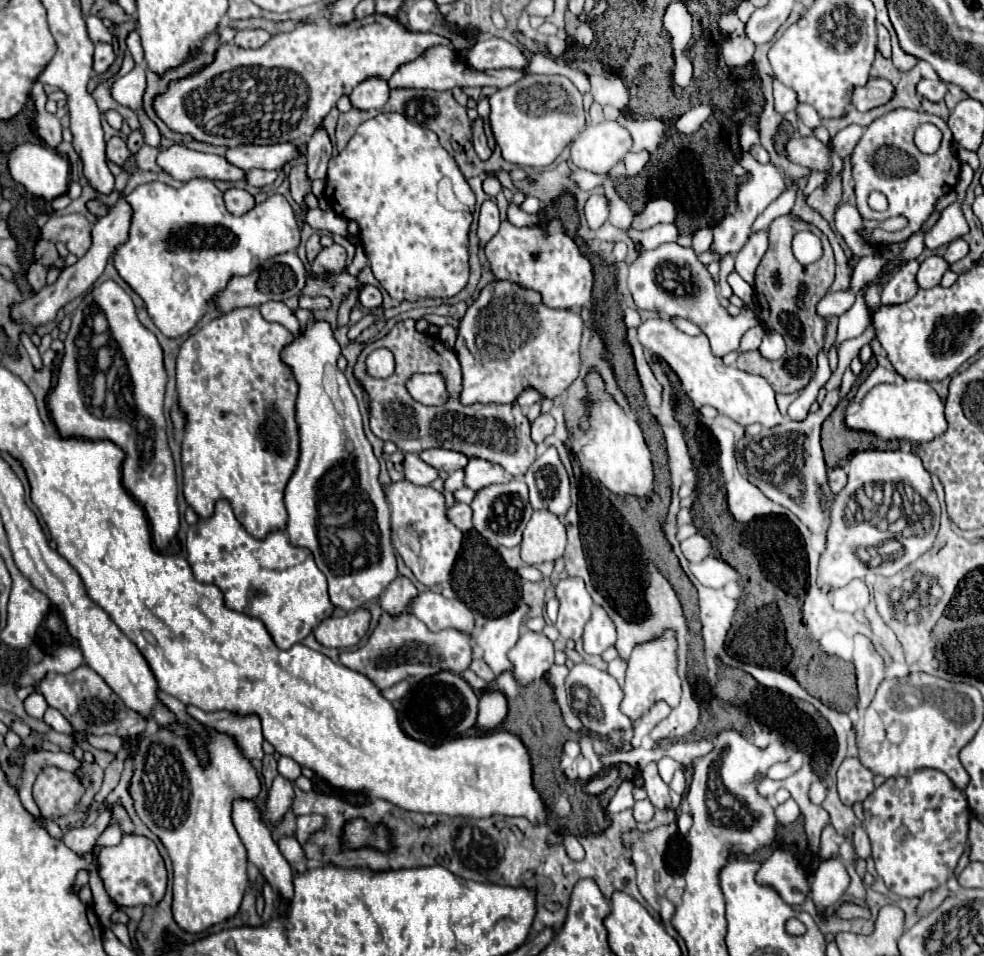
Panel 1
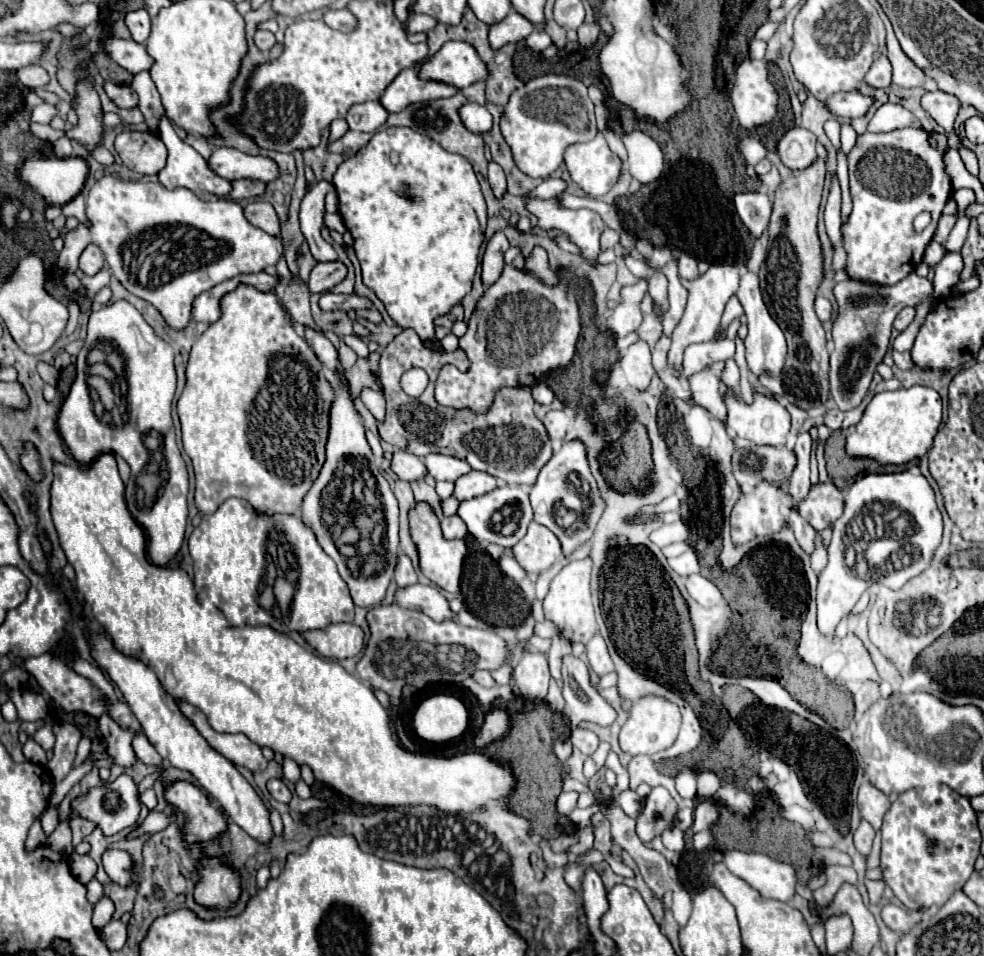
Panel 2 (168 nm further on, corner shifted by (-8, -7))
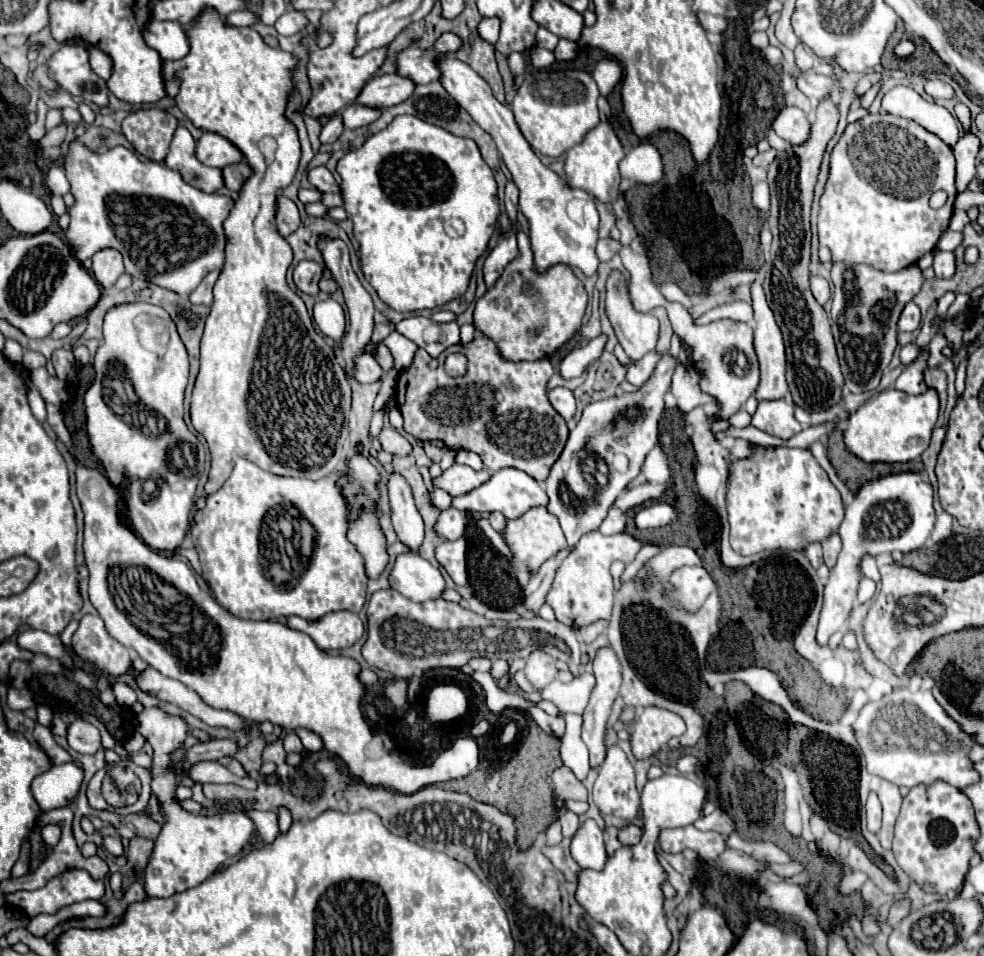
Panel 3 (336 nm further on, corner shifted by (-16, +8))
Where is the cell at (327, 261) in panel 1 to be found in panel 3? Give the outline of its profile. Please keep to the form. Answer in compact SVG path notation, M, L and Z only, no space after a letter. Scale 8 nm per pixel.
M300 261L294 269L294 283L300 291L310 293L310 295L318 295L318 283L322 279L322 273L324 273L322 263Z

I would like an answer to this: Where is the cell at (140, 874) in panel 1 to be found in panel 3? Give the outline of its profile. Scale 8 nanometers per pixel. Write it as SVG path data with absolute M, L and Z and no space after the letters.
M110 835L104 837L104 847L110 855L116 855L116 857L120 857L124 853L124 845L122 845L120 837L110 837Z

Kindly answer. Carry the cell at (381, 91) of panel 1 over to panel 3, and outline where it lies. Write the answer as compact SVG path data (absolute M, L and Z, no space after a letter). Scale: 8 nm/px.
M352 103L346 109L342 109L342 119L344 119L344 127L346 129L358 129L358 127L366 127L372 121L376 121L380 117L382 109L376 107L368 107L368 105L360 105L360 103Z

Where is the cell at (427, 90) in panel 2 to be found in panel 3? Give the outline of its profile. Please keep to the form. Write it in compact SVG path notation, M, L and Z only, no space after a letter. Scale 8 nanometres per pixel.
M398 73L378 75L372 81L368 81L368 85L362 89L362 93L356 101L362 105L368 105L368 107L386 109L386 107L406 101L414 93L414 87L416 87L416 83L412 79L402 77Z

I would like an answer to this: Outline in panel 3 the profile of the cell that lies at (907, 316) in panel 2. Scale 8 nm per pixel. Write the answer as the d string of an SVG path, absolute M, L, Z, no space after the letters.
M906 303L902 315L900 315L900 321L898 321L898 329L900 331L914 331L918 329L920 325L920 309L916 303Z

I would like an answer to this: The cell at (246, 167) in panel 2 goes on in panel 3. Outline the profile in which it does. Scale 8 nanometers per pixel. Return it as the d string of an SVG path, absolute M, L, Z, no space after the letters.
M204 133L196 143L196 157L210 167L226 167L244 161L244 155L236 145L218 133Z

